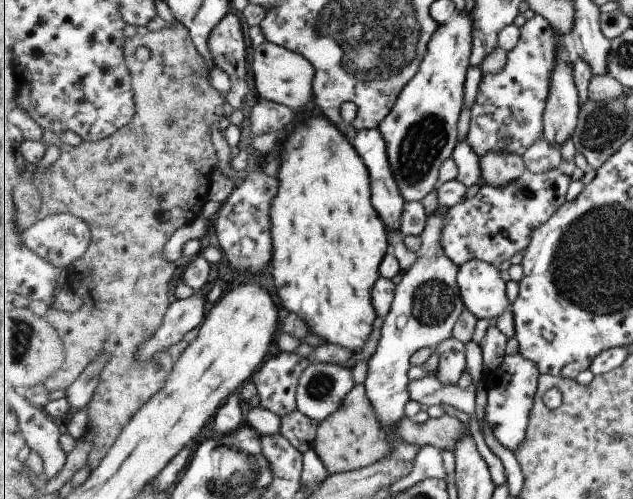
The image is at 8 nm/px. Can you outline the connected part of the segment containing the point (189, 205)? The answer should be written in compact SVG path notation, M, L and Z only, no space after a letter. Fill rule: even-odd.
M175 20L156 32L148 31L145 35L136 34L127 38L125 52L132 72L136 102L134 120L104 140L82 140L76 146L64 144L59 158L49 169L37 173L26 171L43 200L40 212L35 217L37 220L41 221L52 214L75 214L86 221L92 234L86 254L73 264L78 276L70 276L70 286L78 288L74 294L82 300L82 306L70 314L55 312L51 308L42 311L62 337L66 349L62 368L43 384L48 393L67 391L94 360L98 360L104 351L108 354L96 394L87 406L88 429L93 436L87 464L93 469L98 468L110 454L132 416L166 386L174 366L189 347L188 342L180 341L166 350L160 350L150 362L136 360L140 344L152 338L162 326L171 305L168 290L176 272L176 264L164 258L166 244L180 228L200 217L206 203L210 202L210 178L212 170L218 165L216 148L212 142L212 126L216 126L229 111L224 93L210 82L211 67L198 52L193 36L182 22ZM142 46L151 52L147 60L138 60L138 48Z

